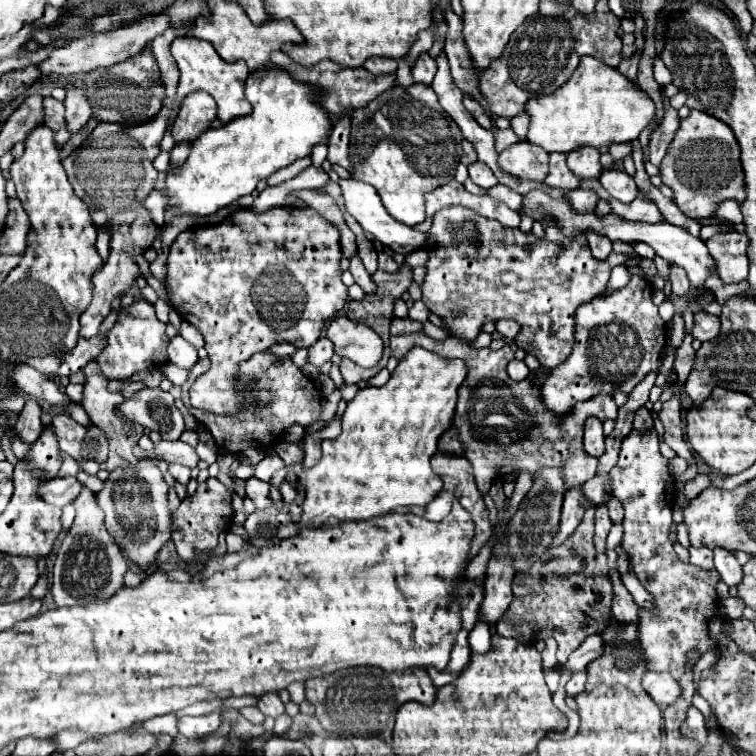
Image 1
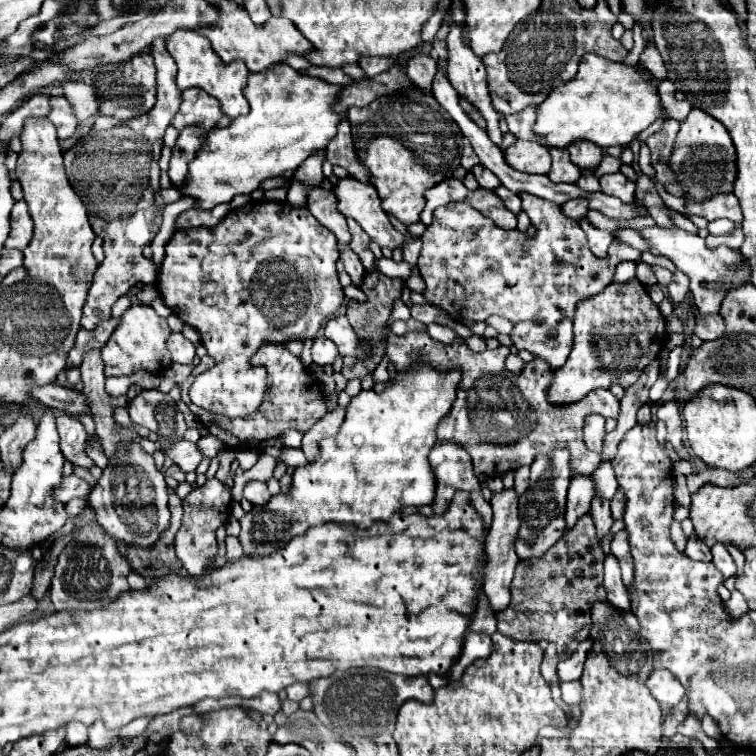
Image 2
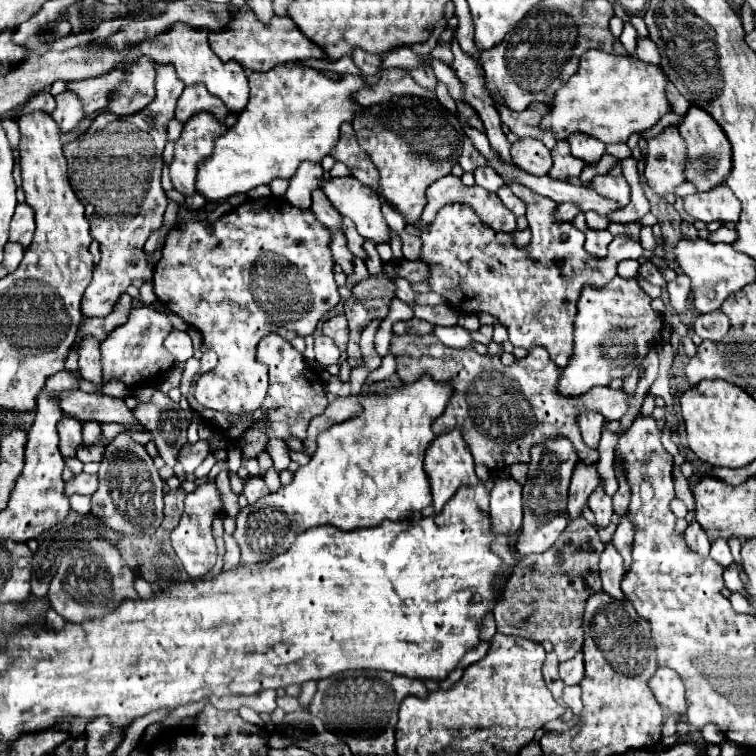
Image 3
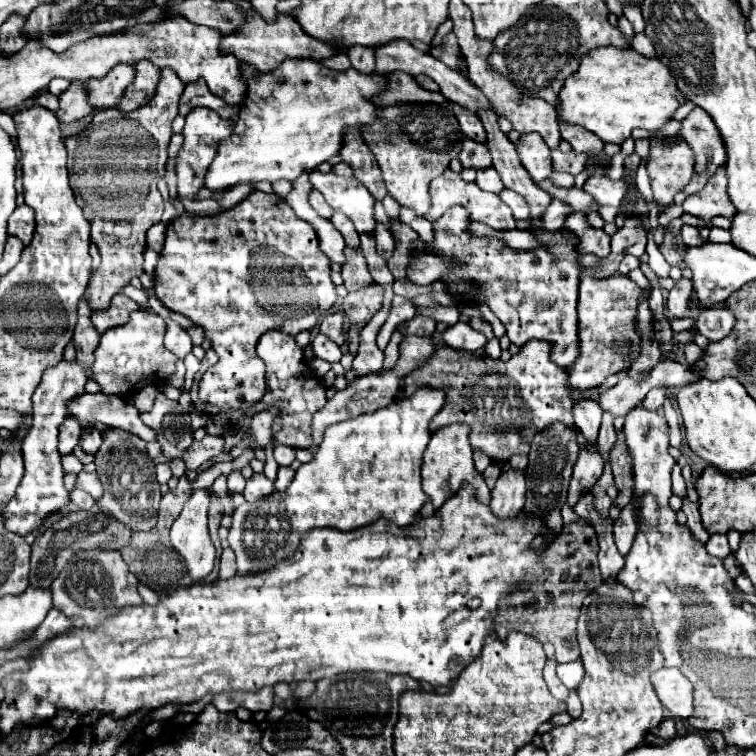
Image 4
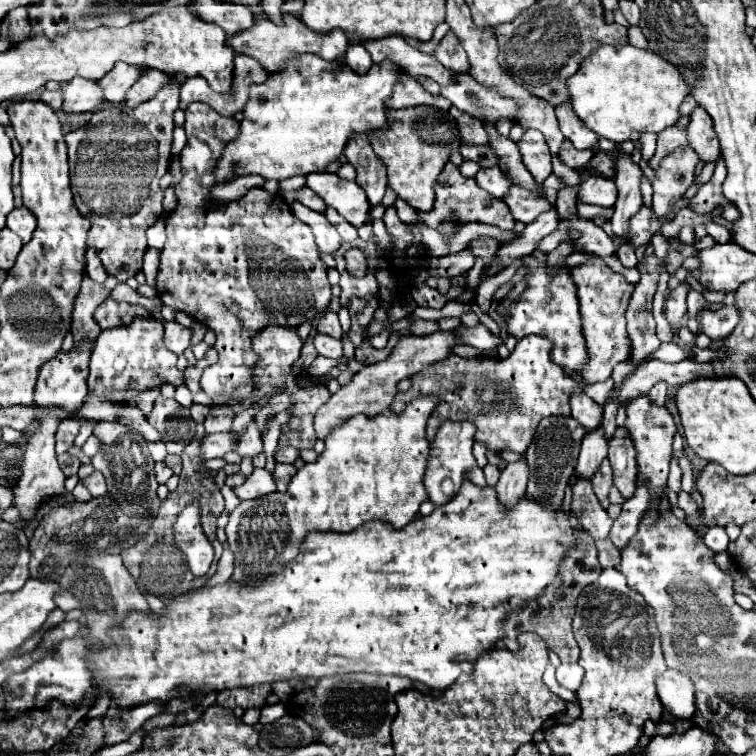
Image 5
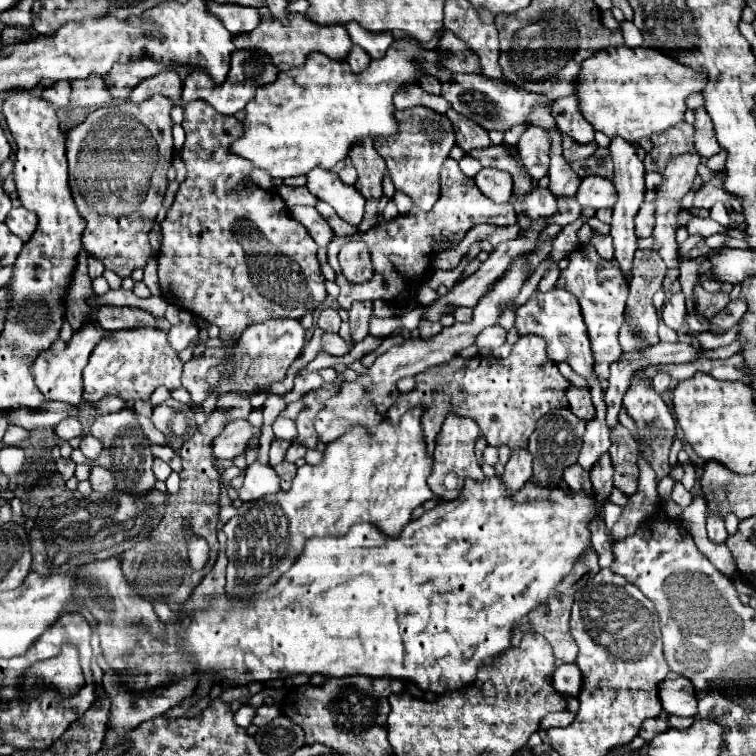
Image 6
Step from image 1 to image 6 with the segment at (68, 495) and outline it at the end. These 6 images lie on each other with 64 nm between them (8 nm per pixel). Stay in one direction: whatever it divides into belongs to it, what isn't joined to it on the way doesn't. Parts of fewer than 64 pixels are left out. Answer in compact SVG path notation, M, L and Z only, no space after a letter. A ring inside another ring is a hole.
M92 466L90 482L92 482L92 488L102 492L102 494L110 494L116 486L116 482L112 478L112 472L108 472L108 468L100 468L100 466Z

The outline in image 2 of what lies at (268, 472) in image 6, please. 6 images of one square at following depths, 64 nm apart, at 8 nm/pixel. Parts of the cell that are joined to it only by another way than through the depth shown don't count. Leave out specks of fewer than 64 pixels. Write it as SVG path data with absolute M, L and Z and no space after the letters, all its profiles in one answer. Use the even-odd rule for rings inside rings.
M252 480L246 484L244 488L244 498L256 506L264 506L268 500L270 500L270 492L266 488L264 482L258 482L258 480Z

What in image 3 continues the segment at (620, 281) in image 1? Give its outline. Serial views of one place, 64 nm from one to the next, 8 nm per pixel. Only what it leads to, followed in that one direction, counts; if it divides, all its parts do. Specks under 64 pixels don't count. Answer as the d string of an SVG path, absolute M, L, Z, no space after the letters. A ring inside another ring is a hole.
M624 260L618 264L618 274L622 278L634 278L638 274L638 268L640 268L640 264L636 260Z

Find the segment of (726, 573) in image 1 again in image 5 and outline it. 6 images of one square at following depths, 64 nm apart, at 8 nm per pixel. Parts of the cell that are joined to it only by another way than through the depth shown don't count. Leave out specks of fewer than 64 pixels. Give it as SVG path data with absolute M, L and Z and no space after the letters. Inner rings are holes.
M708 528L706 536L704 536L704 544L712 550L712 552L726 552L728 546L728 534L724 528Z

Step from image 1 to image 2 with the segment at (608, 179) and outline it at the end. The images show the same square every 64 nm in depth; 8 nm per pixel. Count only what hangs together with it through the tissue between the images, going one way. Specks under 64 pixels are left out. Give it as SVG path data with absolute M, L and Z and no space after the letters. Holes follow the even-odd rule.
M616 172L616 174L606 174L600 178L600 186L602 186L602 192L608 194L608 196L616 196L620 198L622 202L632 202L634 200L634 188L636 184L630 182L622 172Z

